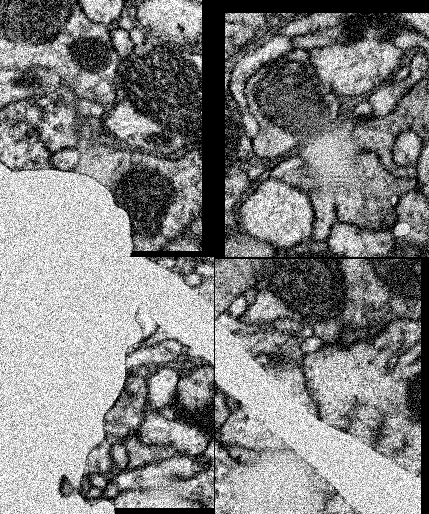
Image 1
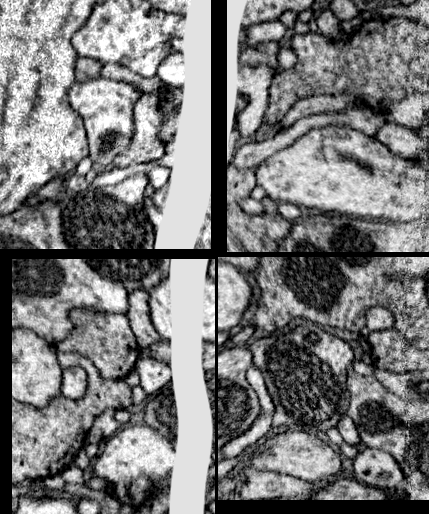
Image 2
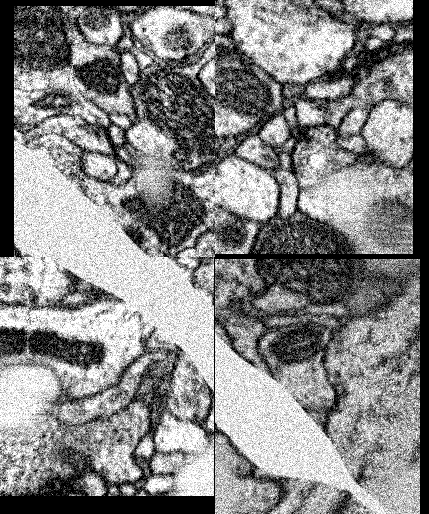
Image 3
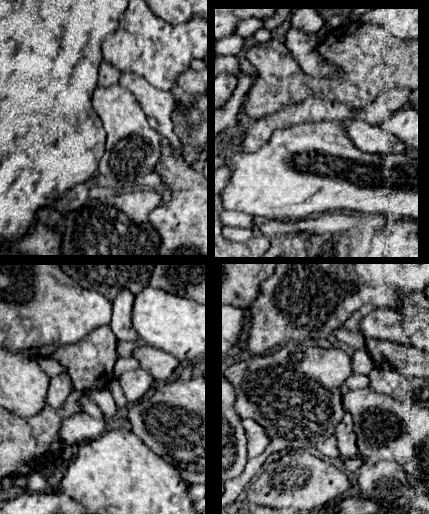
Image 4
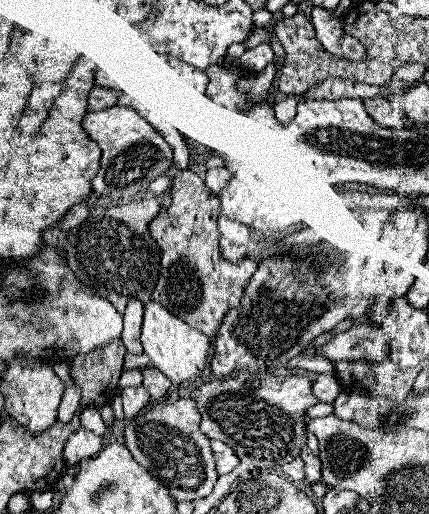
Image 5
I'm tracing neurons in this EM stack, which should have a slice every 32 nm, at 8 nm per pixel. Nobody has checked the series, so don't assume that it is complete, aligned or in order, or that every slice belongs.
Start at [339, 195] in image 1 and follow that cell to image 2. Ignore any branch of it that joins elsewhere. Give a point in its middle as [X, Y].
[105, 339]

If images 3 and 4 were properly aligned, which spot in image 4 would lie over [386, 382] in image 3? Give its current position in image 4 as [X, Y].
[50, 123]

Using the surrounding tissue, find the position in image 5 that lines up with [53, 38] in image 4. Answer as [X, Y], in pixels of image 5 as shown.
[27, 74]

